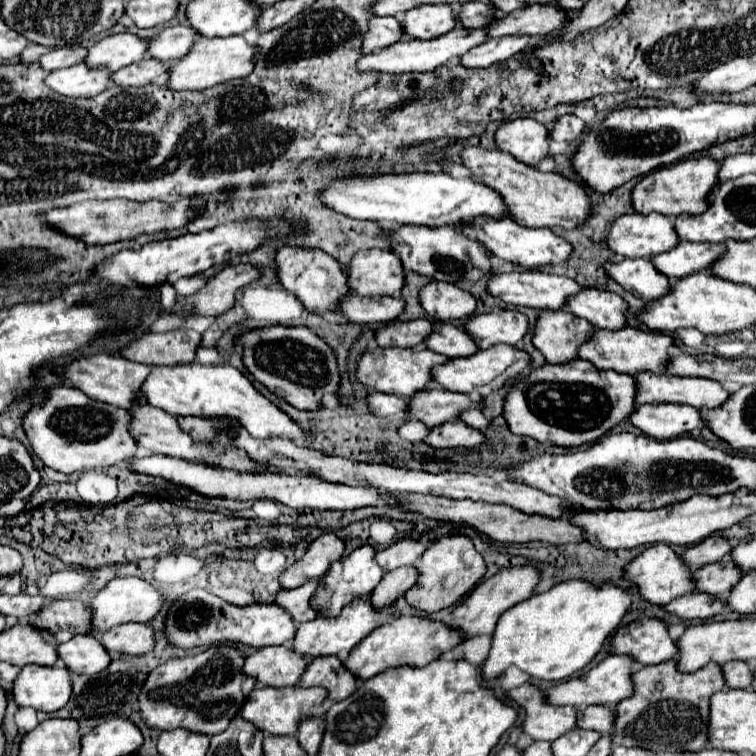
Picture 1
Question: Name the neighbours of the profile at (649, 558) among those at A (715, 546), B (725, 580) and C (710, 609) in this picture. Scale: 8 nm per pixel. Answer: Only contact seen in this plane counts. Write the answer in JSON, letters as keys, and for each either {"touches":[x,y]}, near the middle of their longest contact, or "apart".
{"A":{"touches":[686,563]},"B":{"touches":[694,580]},"C":{"touches":[680,596]}}

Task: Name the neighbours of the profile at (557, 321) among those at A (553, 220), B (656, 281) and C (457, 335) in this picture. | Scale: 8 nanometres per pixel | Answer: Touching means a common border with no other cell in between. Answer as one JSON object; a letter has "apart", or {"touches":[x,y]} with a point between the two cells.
{"A":"apart","B":"apart","C":"apart"}

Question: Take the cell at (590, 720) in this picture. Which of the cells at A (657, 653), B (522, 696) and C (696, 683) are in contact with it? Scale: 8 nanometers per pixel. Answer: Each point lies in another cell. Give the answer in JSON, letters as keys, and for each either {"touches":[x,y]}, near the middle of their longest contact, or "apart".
{"A":"apart","B":{"touches":[577,718]},"C":{"touches":[614,721]}}

